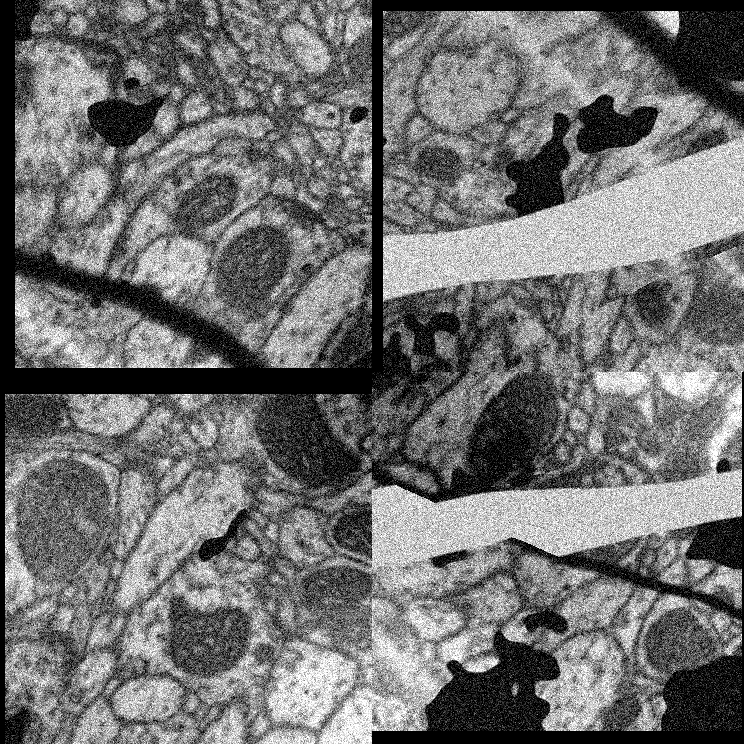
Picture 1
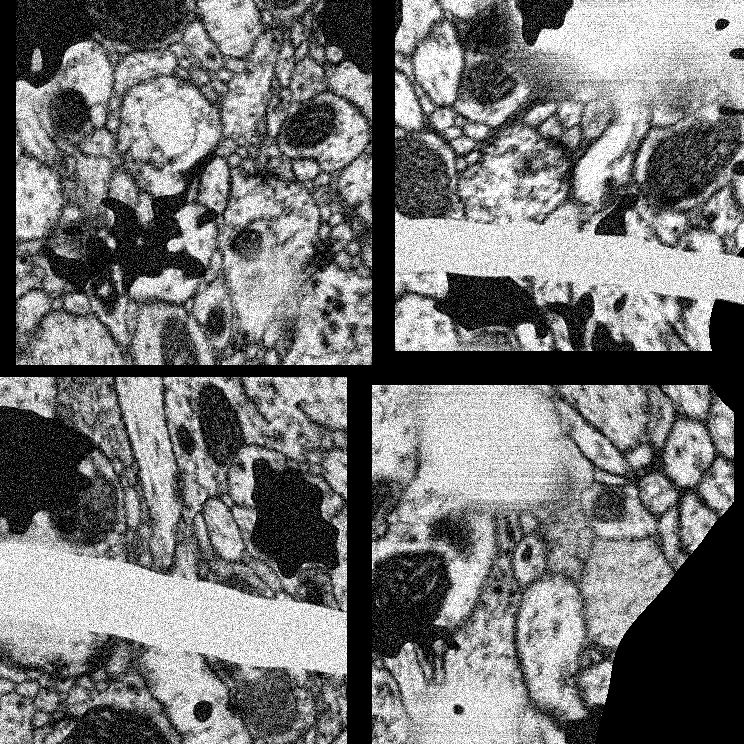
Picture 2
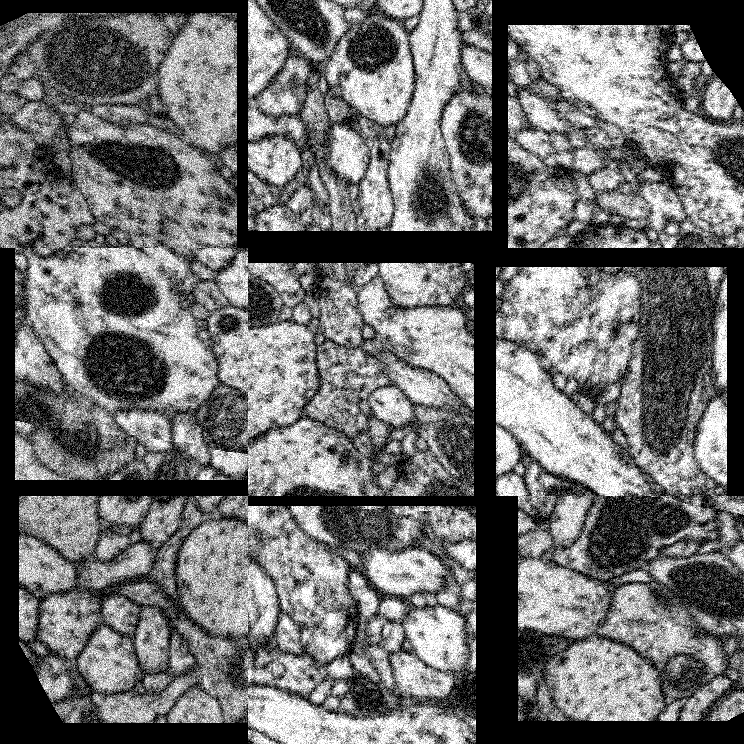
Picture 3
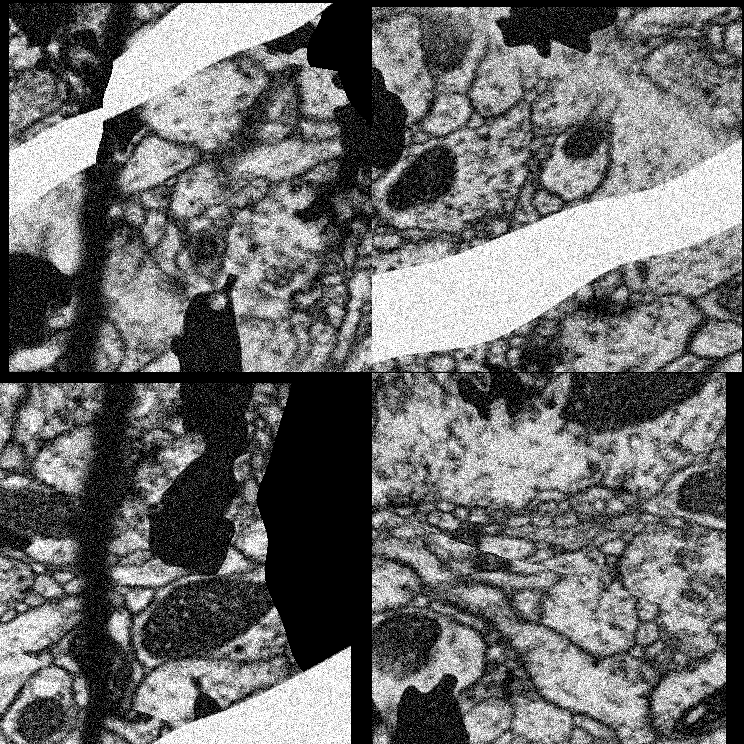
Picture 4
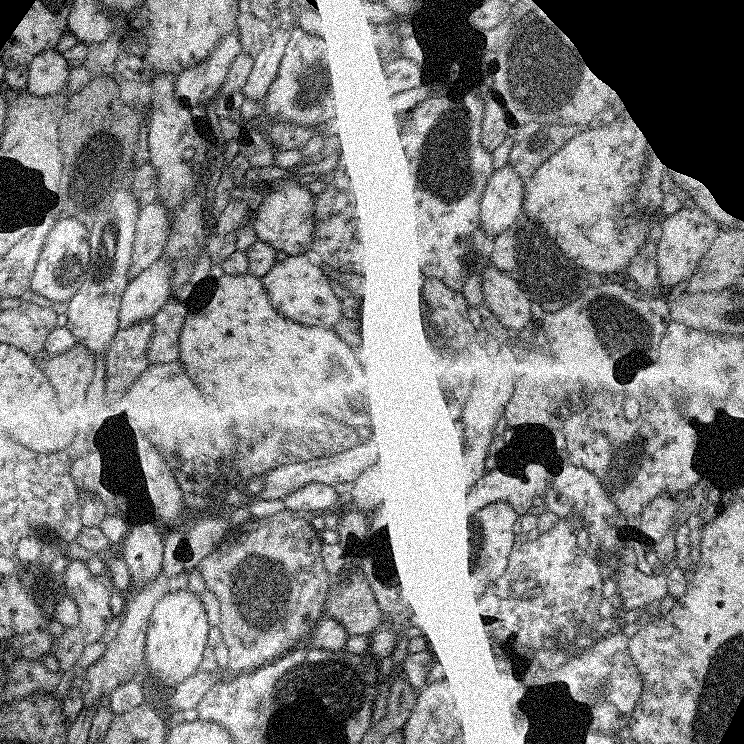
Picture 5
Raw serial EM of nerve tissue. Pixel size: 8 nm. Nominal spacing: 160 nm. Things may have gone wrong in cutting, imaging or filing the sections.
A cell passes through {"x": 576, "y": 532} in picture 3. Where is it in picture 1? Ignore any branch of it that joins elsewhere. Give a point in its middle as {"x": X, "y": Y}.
{"x": 146, "y": 698}

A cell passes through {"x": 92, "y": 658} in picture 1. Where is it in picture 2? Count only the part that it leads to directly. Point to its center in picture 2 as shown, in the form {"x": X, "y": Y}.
{"x": 225, "y": 533}

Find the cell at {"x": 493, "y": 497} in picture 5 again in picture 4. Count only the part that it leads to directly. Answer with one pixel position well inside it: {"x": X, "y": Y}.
{"x": 614, "y": 689}

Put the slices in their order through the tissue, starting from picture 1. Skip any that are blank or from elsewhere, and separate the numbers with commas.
1, 2, 3, 4, 5

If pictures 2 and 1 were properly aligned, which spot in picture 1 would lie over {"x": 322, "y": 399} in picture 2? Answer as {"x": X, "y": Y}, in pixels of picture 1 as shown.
{"x": 271, "y": 708}

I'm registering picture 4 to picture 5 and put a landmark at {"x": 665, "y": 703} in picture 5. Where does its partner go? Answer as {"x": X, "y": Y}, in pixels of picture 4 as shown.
{"x": 679, "y": 442}

